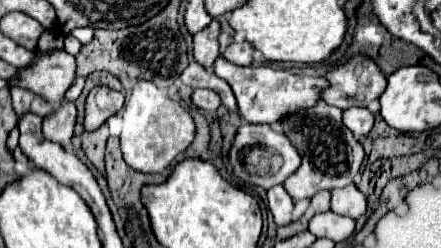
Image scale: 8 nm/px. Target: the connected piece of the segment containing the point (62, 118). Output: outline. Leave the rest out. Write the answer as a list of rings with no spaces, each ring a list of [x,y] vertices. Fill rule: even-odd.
[[[64,103],[44,119],[42,131],[46,139],[60,143],[64,149],[68,149],[72,145],[74,125],[76,125],[76,107],[74,103]]]

